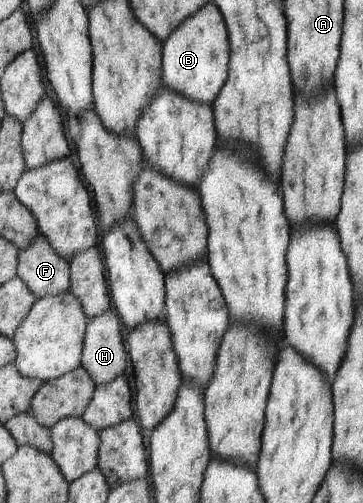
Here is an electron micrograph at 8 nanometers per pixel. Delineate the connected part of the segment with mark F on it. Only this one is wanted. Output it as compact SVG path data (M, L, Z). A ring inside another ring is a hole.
M43 235L26 249L20 251L18 276L40 300L57 296L72 288L70 262L53 249L52 243Z

